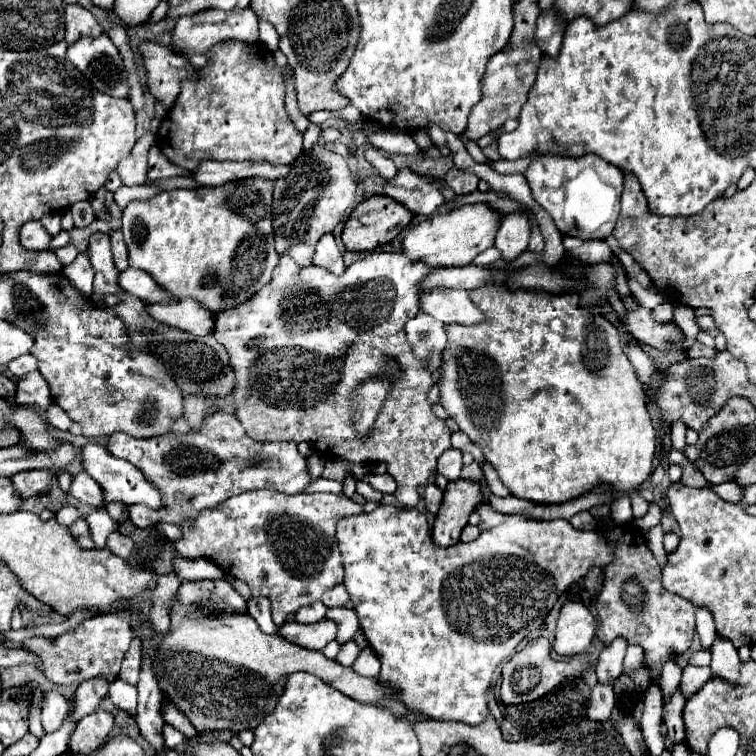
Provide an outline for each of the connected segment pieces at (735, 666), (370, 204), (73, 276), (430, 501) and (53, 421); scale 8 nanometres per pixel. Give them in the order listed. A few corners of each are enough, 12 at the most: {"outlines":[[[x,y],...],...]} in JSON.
{"outlines":[[[731,641],[711,647],[715,677],[739,681],[739,655]],[[385,195],[363,199],[347,219],[347,251],[375,251],[413,215]],[[87,251],[61,273],[83,297],[92,294],[95,272]],[[429,483],[425,487],[425,507],[429,513],[437,513],[443,491]],[[51,403],[45,411],[47,423],[57,429],[69,429],[67,413]]]}

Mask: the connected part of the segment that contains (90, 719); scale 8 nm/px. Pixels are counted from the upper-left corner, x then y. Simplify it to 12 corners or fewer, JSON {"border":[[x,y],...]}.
{"border":[[111,713],[83,717],[71,735],[71,753],[95,751],[113,729]]}

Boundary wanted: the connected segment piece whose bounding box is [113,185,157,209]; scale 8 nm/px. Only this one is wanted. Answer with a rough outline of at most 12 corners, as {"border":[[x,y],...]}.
{"border":[[121,187],[115,203],[123,209],[135,197],[153,197],[157,187]]}

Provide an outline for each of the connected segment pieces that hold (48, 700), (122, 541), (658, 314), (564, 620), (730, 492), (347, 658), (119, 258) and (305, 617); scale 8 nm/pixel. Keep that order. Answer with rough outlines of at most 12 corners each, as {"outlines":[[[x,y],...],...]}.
{"outlines":[[[59,691],[43,697],[41,723],[45,733],[57,731],[67,713]],[[119,531],[107,539],[111,553],[129,553],[133,541]],[[668,301],[653,309],[658,322],[672,321],[672,304]],[[577,601],[561,607],[553,649],[583,655],[597,631]],[[735,481],[711,485],[721,499],[737,503],[743,497]],[[355,641],[341,645],[337,663],[351,667],[361,653]],[[121,231],[111,233],[113,261],[117,269],[129,267]],[[321,601],[299,609],[295,621],[317,623],[327,607]]]}

